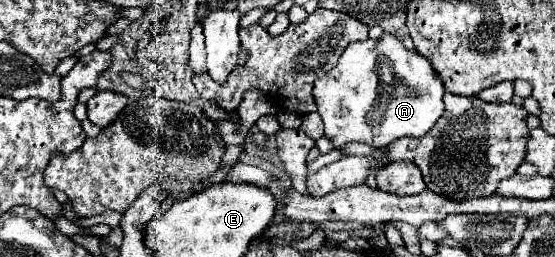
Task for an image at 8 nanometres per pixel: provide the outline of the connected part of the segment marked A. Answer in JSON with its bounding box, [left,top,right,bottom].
[314,33,444,149]

